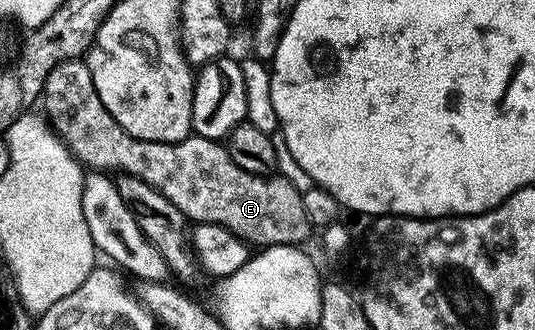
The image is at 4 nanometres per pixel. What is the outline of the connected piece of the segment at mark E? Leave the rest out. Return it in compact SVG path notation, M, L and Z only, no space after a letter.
M85 60L61 61L59 65L52 67L42 88L40 109L50 128L61 137L79 165L87 170L107 175L125 174L128 177L147 181L191 222L212 223L220 227L228 227L228 231L245 238L248 243L256 247L301 246L302 240L312 232L308 215L304 215L303 192L297 190L281 175L257 177L244 171L244 167L236 167L236 163L230 158L229 148L225 144L209 141L206 137L197 135L185 137L176 145L141 141L128 135L128 131L124 131L124 127L120 127L120 123L116 123L116 119L112 119L112 115L108 115L104 103L100 103L100 95L96 95L96 83L92 83L92 71L88 71Z

